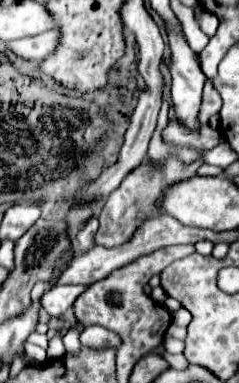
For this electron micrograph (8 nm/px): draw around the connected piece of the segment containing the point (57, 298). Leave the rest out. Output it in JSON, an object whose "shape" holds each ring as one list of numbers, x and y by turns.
{"shape":[[57,285,45,295,45,309,51,317,59,317,65,313,75,299,87,289,87,285]]}

